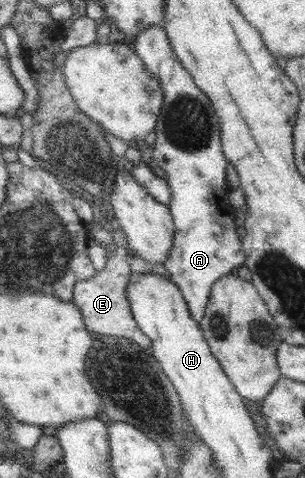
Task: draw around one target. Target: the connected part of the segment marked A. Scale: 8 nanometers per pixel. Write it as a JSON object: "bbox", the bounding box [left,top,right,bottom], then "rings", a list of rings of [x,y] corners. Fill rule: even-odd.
{"bbox":[131,26,247,319],"rings":[[[163,26],[148,27],[131,43],[133,51],[161,81],[164,106],[155,129],[152,158],[166,173],[173,191],[169,208],[175,223],[174,247],[163,267],[178,284],[192,318],[205,319],[211,291],[219,277],[231,274],[247,261],[243,240],[238,235],[234,207],[228,197],[228,158],[222,145],[220,116],[212,100],[198,88],[192,74],[182,66]]]}

